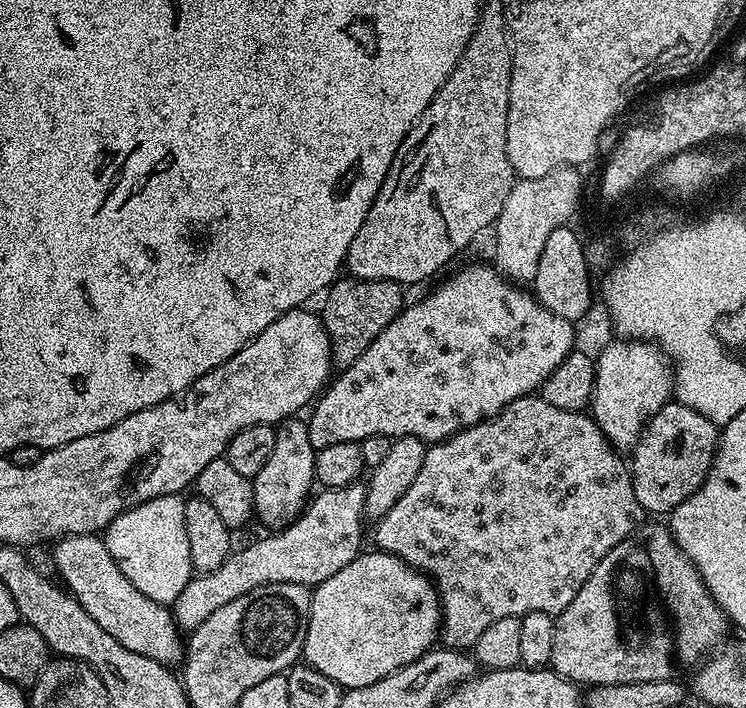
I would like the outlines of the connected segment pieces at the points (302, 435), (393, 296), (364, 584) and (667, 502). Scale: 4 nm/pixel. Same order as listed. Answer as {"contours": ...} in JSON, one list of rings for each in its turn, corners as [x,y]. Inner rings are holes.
{"contours":[[[[289,418],[280,421],[270,459],[266,461],[266,466],[262,466],[262,470],[258,470],[256,476],[251,477],[255,515],[261,516],[269,524],[269,529],[286,527],[304,511],[314,492],[316,454],[317,449],[310,446],[307,419]]],[[[340,278],[327,289],[322,319],[328,327],[328,337],[332,343],[332,363],[337,369],[349,368],[357,358],[390,326],[392,319],[405,307],[405,289],[392,280],[357,280]]],[[[379,550],[371,551],[361,551],[354,562],[350,562],[350,566],[342,566],[338,574],[326,578],[326,582],[311,589],[312,605],[306,626],[303,663],[314,670],[322,670],[326,678],[334,678],[334,682],[338,682],[345,690],[370,686],[394,674],[394,670],[410,666],[410,662],[432,651],[440,634],[440,595],[431,579],[400,556]]],[[[675,402],[662,406],[662,410],[658,410],[658,414],[654,414],[654,418],[650,418],[650,422],[642,430],[635,448],[630,452],[634,498],[638,498],[645,513],[664,512],[664,514],[670,514],[679,504],[686,502],[686,498],[690,498],[690,494],[697,492],[710,470],[717,443],[718,425],[710,422],[710,418],[702,418],[702,414],[698,414],[698,410]]]]}

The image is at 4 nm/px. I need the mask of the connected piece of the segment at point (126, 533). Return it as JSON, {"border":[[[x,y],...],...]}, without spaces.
{"border":[[[179,495],[159,496],[128,508],[108,524],[102,537],[110,554],[118,558],[122,574],[154,602],[175,605],[178,594],[192,581],[194,569],[186,538],[184,500]]]}

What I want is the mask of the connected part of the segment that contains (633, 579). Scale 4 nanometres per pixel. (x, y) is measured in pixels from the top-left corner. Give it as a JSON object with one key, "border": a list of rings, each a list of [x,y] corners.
{"border":[[[641,523],[636,531],[630,533],[622,542],[618,542],[618,546],[614,546],[614,550],[610,550],[610,554],[606,554],[606,558],[602,558],[602,562],[598,562],[598,566],[594,570],[592,577],[585,582],[582,590],[578,590],[578,594],[574,594],[574,602],[570,602],[570,606],[566,606],[566,610],[562,610],[555,617],[550,668],[551,671],[558,673],[558,675],[564,677],[566,680],[572,681],[577,686],[671,680],[677,675],[676,671],[683,664],[692,664],[691,666],[699,665],[702,658],[707,657],[721,643],[720,635],[724,632],[726,617],[721,612],[720,607],[714,602],[710,590],[706,590],[706,586],[702,582],[698,570],[690,562],[690,558],[686,558],[686,554],[677,546],[676,539],[672,537],[671,527],[664,525],[663,528],[660,524],[648,523]]]}

